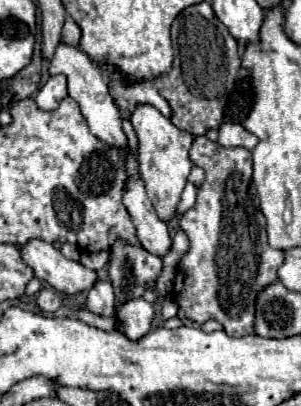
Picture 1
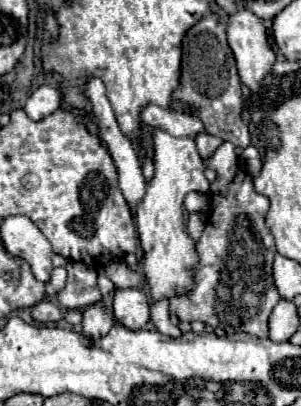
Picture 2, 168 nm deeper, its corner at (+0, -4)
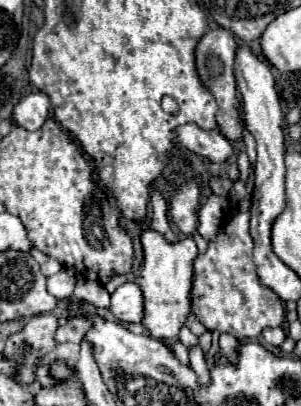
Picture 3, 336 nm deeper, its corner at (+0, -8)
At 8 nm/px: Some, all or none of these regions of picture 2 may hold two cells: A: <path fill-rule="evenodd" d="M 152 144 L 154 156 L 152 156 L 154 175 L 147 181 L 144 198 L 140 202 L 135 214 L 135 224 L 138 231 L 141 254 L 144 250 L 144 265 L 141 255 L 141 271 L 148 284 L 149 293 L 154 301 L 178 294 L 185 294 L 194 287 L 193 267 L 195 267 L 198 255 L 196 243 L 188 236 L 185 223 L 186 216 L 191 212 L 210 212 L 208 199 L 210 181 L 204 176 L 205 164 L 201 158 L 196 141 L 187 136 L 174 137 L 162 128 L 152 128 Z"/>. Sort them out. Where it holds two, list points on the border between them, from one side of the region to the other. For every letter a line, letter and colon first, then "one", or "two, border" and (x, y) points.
A: two, border (207, 194), (191, 191), (183, 199), (182, 203), (186, 214)

